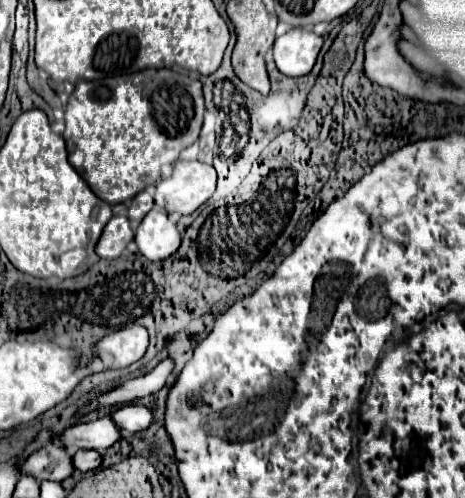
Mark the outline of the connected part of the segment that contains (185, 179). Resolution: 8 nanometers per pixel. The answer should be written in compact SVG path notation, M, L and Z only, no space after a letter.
M179 160L173 174L157 184L155 204L167 212L191 214L215 192L215 168L201 162Z

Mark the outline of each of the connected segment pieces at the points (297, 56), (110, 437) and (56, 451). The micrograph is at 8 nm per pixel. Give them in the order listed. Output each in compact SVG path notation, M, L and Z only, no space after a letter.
M293 28L283 36L277 36L273 44L273 60L285 76L305 76L311 72L321 46L323 38L315 32Z
M99 418L93 422L81 422L67 428L61 436L57 436L69 450L91 448L97 452L109 450L115 442L121 440L121 430L115 426L113 418Z
M49 442L41 450L37 450L33 456L27 458L27 462L21 464L23 474L31 474L37 480L65 480L73 476L75 470L71 470L71 454L65 446L59 446L59 442Z

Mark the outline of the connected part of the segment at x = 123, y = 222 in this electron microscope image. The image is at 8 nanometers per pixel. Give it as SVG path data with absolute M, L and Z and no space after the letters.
M113 216L103 228L103 234L95 246L95 252L99 258L113 260L113 258L119 258L119 254L125 250L125 246L131 240L133 240L133 230L129 226L129 220L125 216Z

